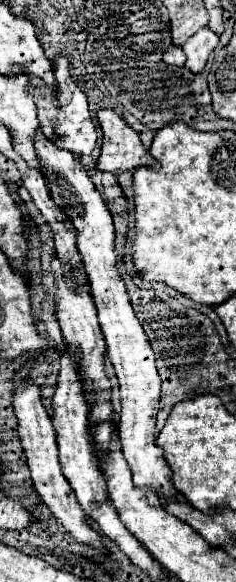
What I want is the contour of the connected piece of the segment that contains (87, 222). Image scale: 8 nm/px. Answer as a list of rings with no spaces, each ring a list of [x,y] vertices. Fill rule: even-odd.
[[[37,129],[33,141],[35,141],[35,153],[41,159],[41,171],[49,187],[51,199],[55,201],[57,207],[63,209],[63,213],[77,227],[77,247],[83,257],[85,271],[91,283],[91,295],[99,311],[99,323],[107,341],[107,357],[111,359],[121,385],[119,435],[121,435],[125,461],[133,471],[133,483],[141,489],[149,489],[155,493],[163,491],[165,497],[175,497],[183,501],[183,497],[175,491],[171,483],[171,471],[163,459],[163,451],[161,447],[155,445],[155,415],[159,411],[161,379],[155,369],[153,349],[147,341],[141,323],[135,317],[125,283],[121,281],[115,267],[115,251],[113,251],[115,231],[113,231],[111,213],[105,201],[101,199],[99,191],[91,183],[87,171],[71,151],[53,145],[49,139],[45,139],[41,129]]]

